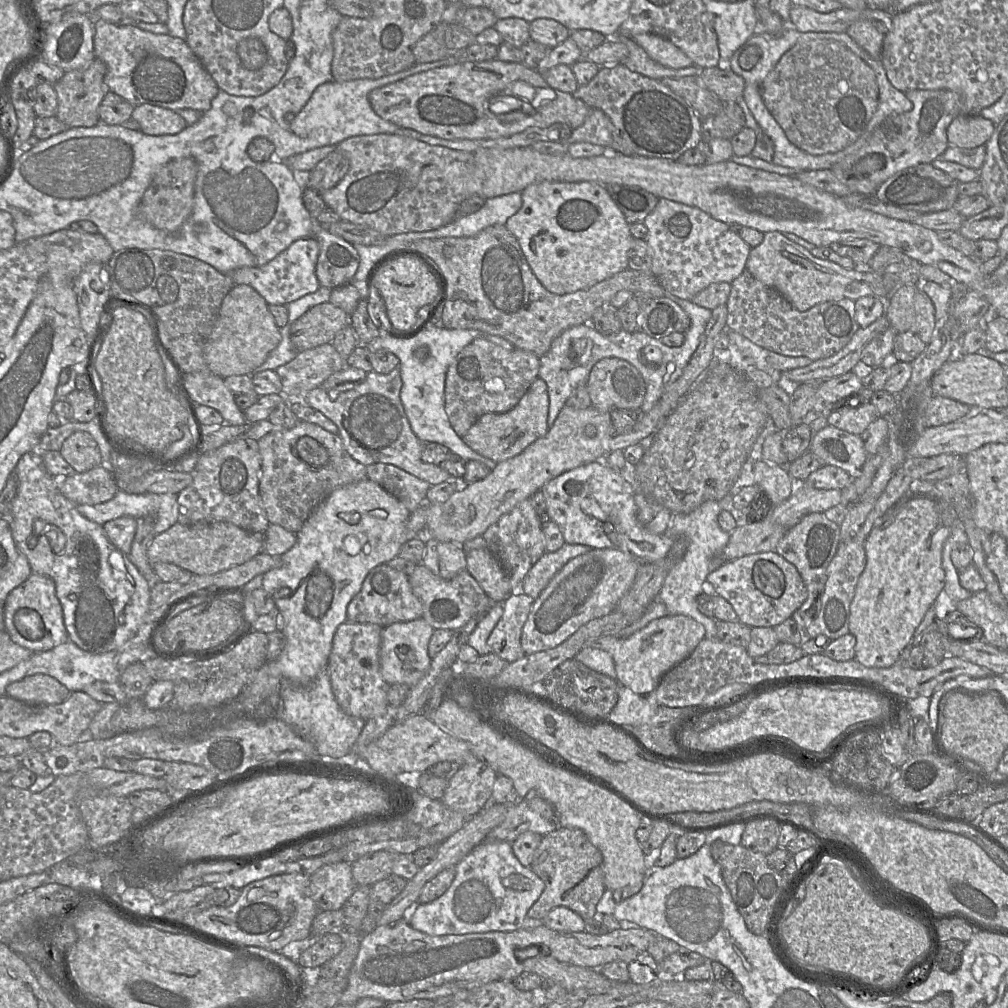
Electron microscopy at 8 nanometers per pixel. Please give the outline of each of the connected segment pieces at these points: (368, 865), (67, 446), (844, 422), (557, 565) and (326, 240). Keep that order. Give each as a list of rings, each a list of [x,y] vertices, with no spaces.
[[[379,850],[352,862],[352,876],[357,886],[372,886],[391,875],[394,855],[390,851]]]
[[[84,431],[72,433],[63,442],[59,453],[76,473],[84,473],[100,465],[106,465],[102,462],[97,442]]]
[[[866,402],[858,407],[840,407],[827,414],[828,425],[848,433],[861,434],[879,417],[876,407]]]
[[[565,543],[555,552],[545,552],[525,576],[521,591],[532,598],[537,598],[566,563],[591,549],[587,545]]]
[[[316,222],[314,237],[319,243],[315,269],[319,287],[335,289],[351,282],[360,261],[354,245]]]

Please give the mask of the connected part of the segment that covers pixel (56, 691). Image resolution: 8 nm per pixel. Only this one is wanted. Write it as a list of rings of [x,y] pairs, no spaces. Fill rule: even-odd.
[[[40,673],[26,676],[6,688],[6,695],[33,706],[63,703],[70,693],[57,679]]]

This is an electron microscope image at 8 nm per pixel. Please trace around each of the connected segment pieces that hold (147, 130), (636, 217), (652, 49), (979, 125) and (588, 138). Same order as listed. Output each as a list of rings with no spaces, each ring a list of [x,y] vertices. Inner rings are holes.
[[[151,104],[136,106],[132,119],[140,124],[143,133],[154,136],[175,135],[187,126],[176,111]]]
[[[618,184],[604,186],[629,224],[643,222],[659,201],[654,194],[636,186]]]
[[[640,33],[633,36],[633,40],[652,60],[665,67],[680,69],[694,65],[682,50],[665,37],[654,33]]]
[[[959,114],[947,129],[947,139],[950,146],[963,149],[973,149],[990,140],[996,125],[980,114]]]
[[[593,108],[582,126],[573,130],[565,127],[565,130],[566,135],[560,136],[560,143],[570,146],[577,142],[588,142],[610,151],[613,125],[609,117],[599,109]]]

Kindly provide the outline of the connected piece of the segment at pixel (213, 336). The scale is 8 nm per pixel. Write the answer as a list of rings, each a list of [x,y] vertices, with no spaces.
[[[240,284],[223,299],[216,323],[204,344],[203,355],[210,371],[217,376],[252,375],[280,341],[280,329],[265,299],[251,286]]]

